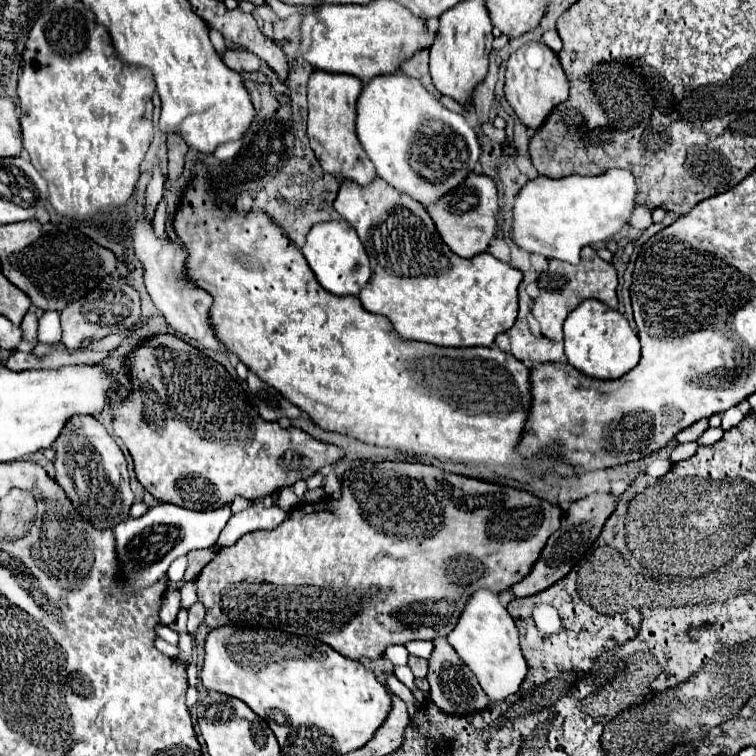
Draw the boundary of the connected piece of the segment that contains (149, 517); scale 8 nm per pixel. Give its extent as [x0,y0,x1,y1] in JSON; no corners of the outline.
[115,504,231,590]

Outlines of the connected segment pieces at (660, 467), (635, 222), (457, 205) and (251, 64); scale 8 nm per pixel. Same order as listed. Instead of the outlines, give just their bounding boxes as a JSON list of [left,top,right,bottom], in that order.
[[647,458,673,478],[629,206,652,231],[427,174,499,258],[221,48,261,74]]

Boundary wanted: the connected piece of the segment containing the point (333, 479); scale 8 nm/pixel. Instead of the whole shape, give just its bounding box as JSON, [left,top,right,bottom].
[323,472,341,499]

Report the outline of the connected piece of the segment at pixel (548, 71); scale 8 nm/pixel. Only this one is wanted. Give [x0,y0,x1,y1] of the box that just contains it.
[505,42,569,130]

